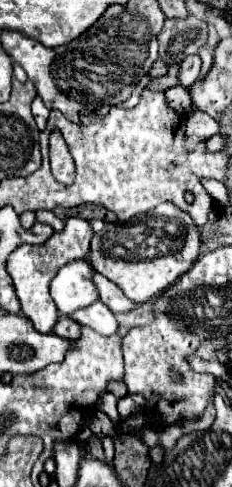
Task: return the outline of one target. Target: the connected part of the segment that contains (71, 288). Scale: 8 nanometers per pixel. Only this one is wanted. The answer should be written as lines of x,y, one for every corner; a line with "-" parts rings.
88,260
66,264
50,282
50,294
58,306
60,316
74,314
74,310
86,308
100,300
94,284
94,268

